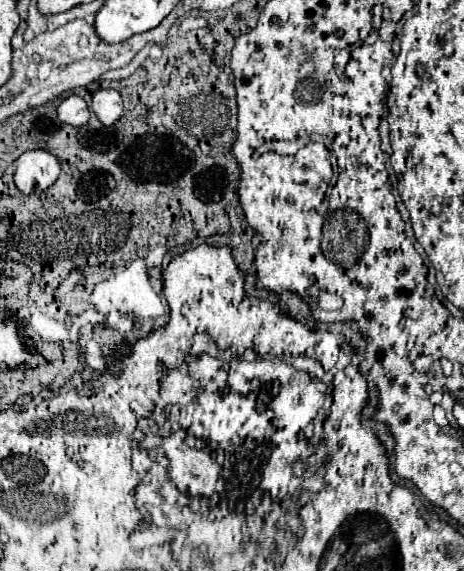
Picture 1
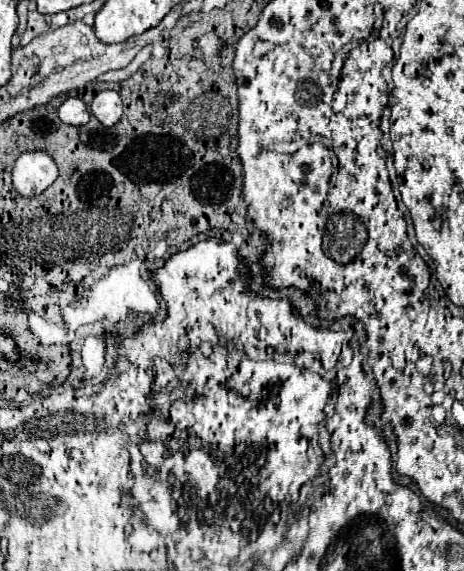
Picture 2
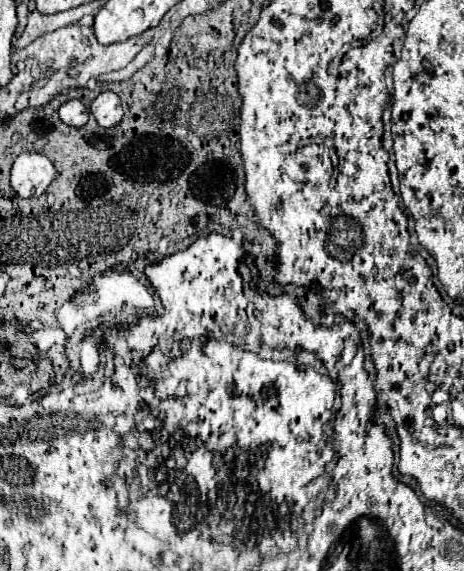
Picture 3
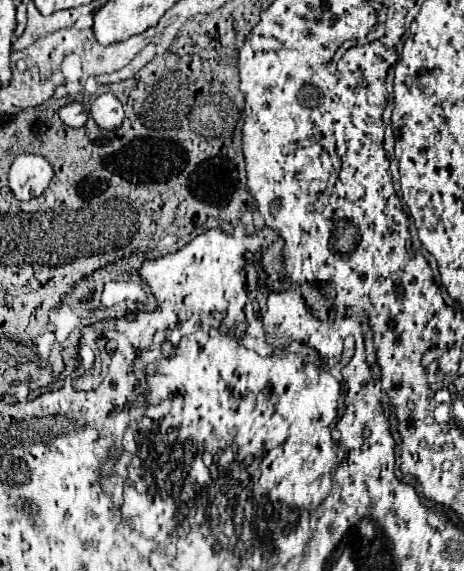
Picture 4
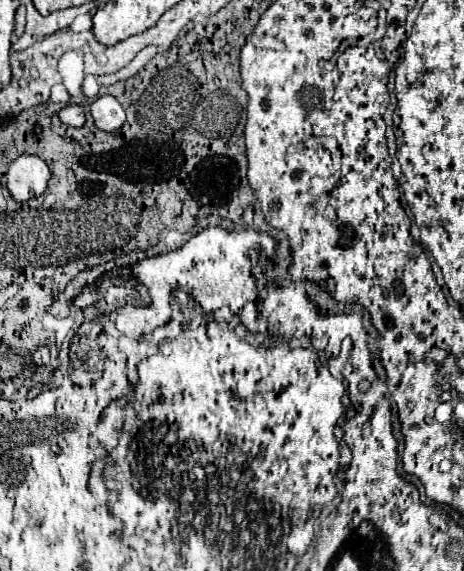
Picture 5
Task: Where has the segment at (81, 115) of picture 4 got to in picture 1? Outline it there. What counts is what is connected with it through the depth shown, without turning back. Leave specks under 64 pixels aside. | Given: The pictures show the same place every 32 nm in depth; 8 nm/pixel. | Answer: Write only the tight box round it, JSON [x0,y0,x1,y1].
[58,96,90,126]

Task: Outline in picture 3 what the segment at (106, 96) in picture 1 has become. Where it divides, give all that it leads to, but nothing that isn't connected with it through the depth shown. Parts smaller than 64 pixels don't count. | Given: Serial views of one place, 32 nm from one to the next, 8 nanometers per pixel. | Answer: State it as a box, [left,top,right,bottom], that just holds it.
[90,92,124,128]

